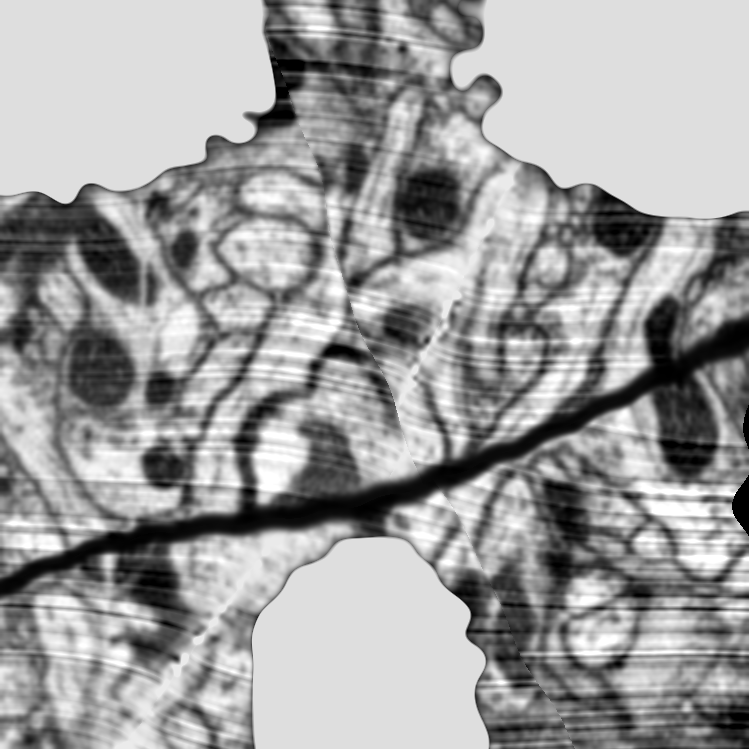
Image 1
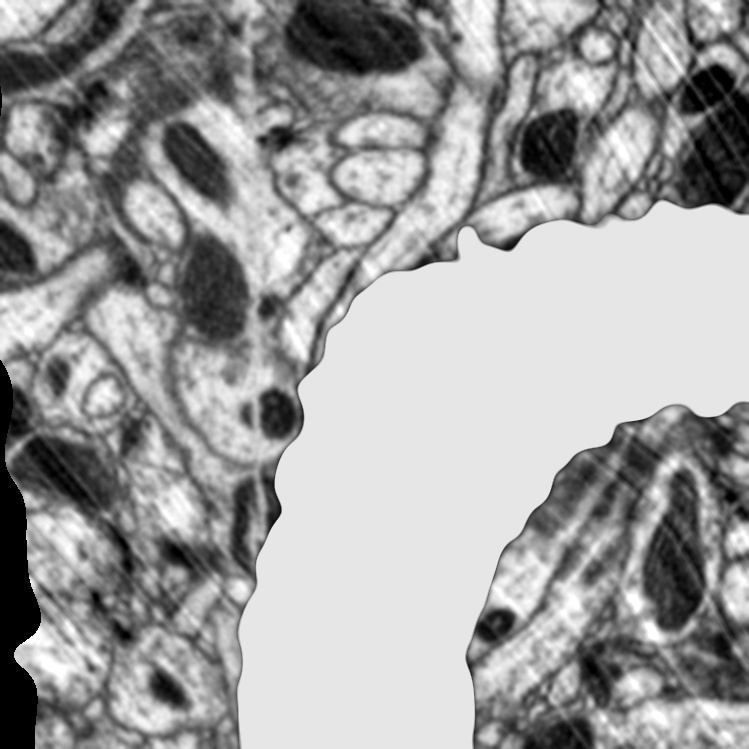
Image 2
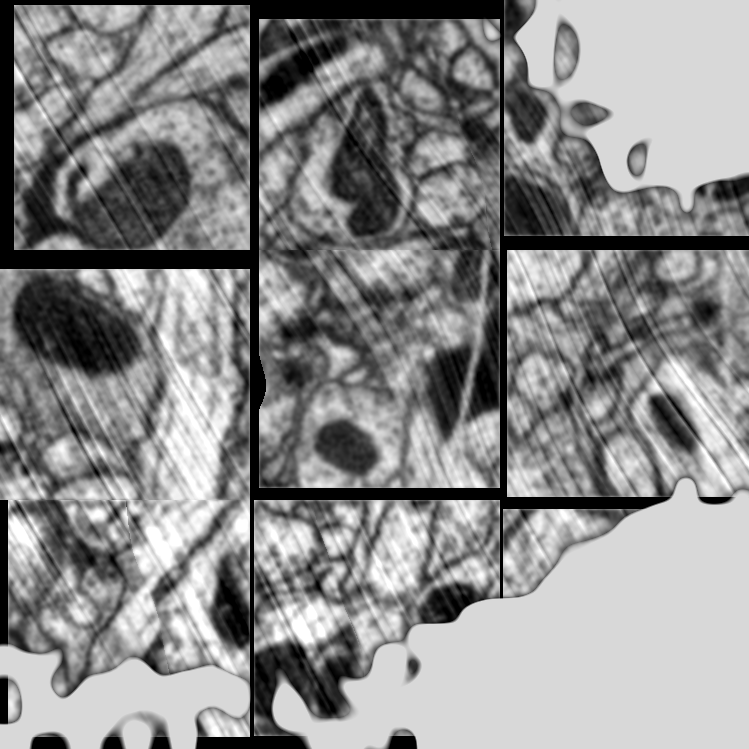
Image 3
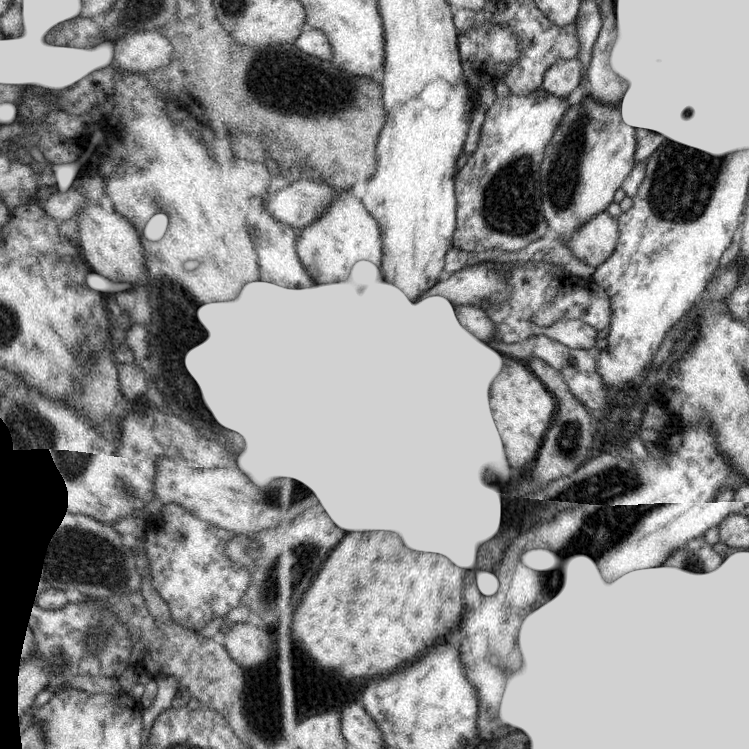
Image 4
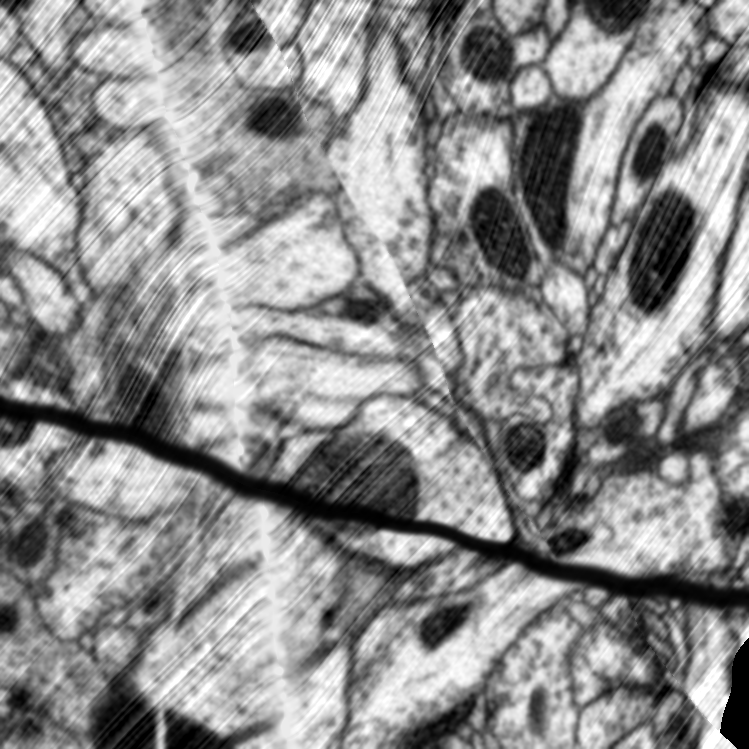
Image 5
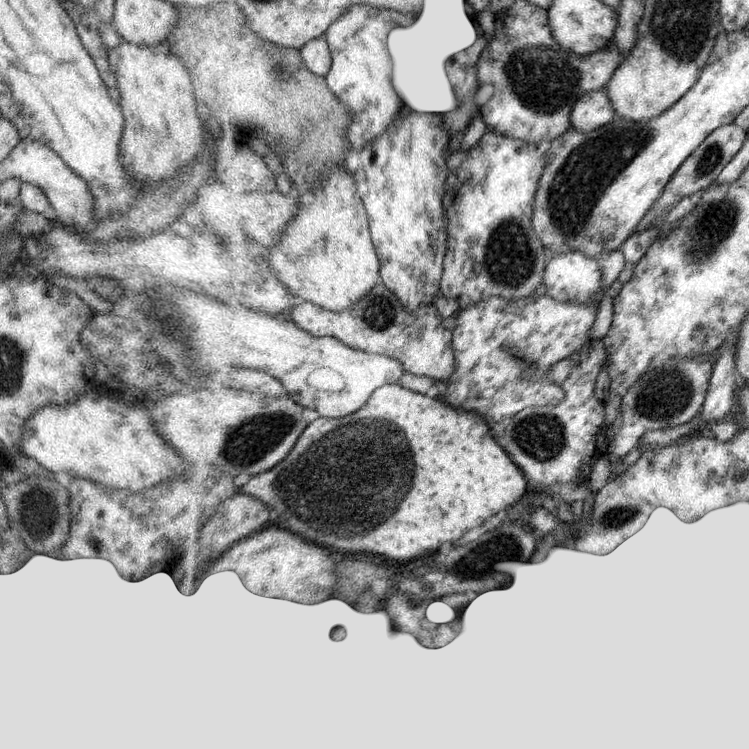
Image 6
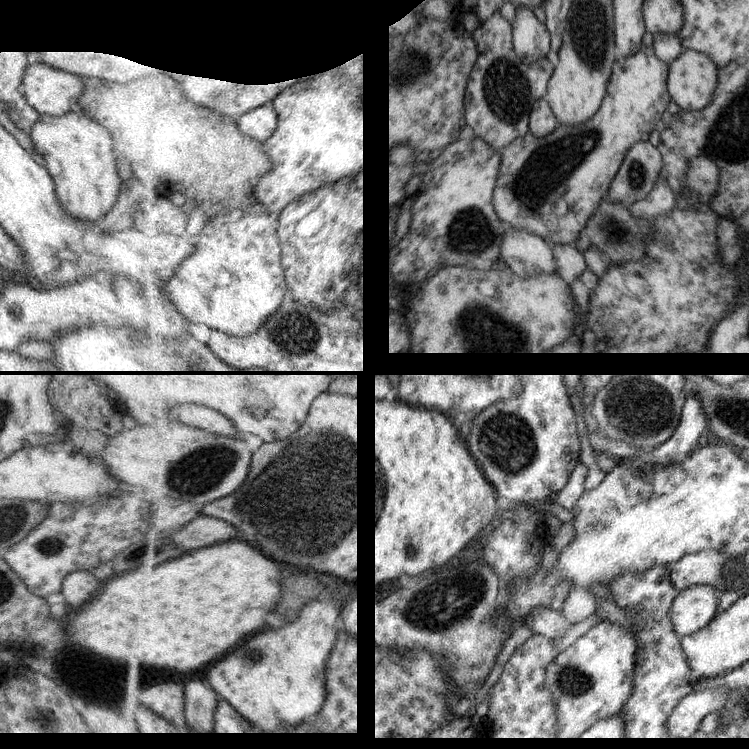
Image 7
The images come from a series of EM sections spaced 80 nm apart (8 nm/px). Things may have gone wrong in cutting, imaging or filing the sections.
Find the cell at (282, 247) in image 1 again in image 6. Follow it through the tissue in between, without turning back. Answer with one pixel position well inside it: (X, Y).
(334, 258)

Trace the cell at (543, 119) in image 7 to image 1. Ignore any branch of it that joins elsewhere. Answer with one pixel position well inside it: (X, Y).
(481, 99)

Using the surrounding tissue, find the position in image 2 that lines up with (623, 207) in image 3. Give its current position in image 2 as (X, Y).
(171, 452)

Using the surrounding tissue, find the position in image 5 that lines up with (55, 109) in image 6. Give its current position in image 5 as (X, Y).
(21, 197)

